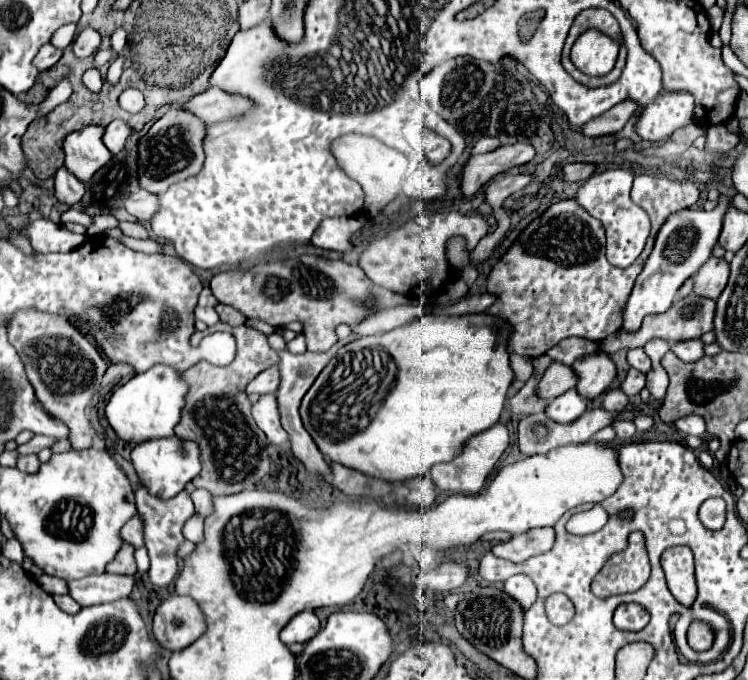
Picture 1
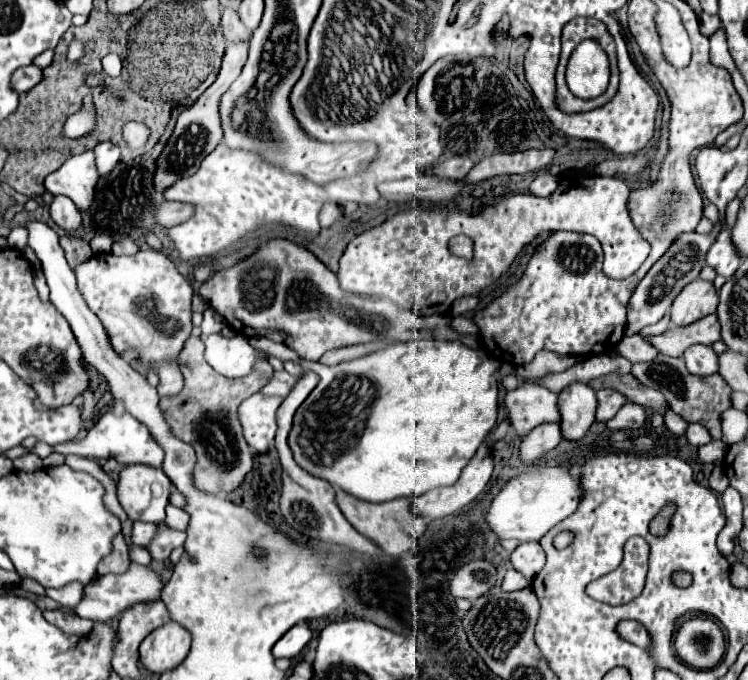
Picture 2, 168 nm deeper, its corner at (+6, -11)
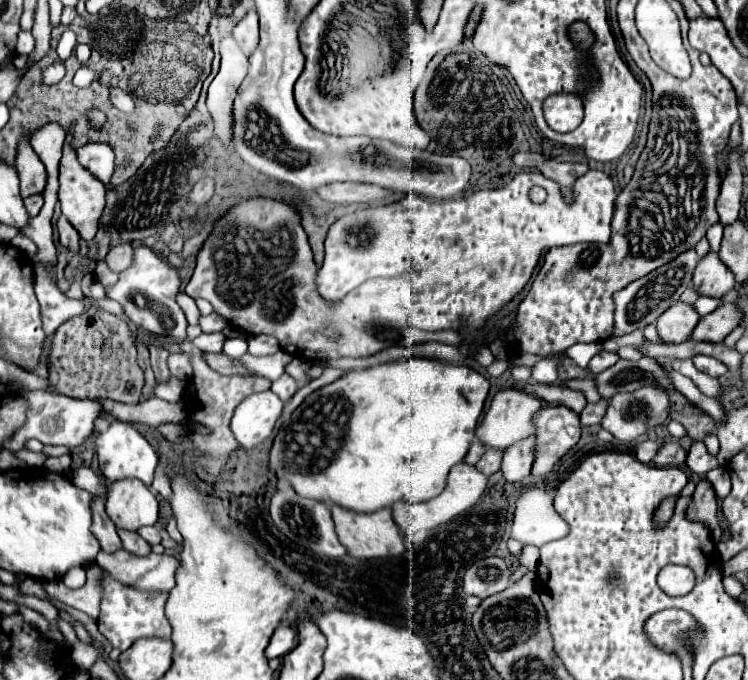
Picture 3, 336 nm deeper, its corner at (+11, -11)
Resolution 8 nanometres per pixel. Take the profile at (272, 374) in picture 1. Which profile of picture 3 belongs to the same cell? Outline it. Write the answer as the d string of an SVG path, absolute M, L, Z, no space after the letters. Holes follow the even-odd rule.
M284 373L280 379L276 379L272 383L272 391L282 399L282 401L288 401L296 391L298 391L298 383L294 377L290 377L288 373Z

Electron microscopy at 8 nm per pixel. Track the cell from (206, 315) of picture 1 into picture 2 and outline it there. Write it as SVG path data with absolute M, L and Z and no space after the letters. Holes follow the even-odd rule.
M201 335L205 343L207 363L221 375L245 377L257 363L257 359L269 359L269 353L249 345L247 337L235 335L231 339L223 335Z

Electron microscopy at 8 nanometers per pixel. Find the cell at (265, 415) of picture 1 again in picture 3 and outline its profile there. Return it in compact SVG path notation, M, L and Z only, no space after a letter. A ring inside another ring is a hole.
M252 393L236 407L230 421L230 429L244 449L252 449L272 435L274 423L280 413L282 401L276 393Z

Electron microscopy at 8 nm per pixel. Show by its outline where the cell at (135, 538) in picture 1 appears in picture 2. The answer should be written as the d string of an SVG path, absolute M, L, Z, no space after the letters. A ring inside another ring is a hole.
M133 523L133 543L139 547L145 547L153 537L157 535L157 527L153 523Z

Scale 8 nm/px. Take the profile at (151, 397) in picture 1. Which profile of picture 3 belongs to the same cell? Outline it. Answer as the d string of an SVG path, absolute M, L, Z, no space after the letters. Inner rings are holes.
M112 421L110 427L104 433L96 435L94 449L96 449L98 461L100 461L100 471L108 481L136 477L146 485L152 483L154 471L156 471L156 465L158 465L158 455L152 449L152 445L140 435L140 431L136 431L132 425L120 423L120 421Z

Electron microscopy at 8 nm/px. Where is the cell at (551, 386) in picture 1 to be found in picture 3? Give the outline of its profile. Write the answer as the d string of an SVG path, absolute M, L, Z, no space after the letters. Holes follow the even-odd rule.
M504 389L498 391L490 403L488 413L484 415L482 425L476 429L478 439L486 445L486 447L496 447L496 449L508 449L510 445L514 445L516 441L530 437L534 433L534 423L532 423L532 415L536 411L542 409L542 401L532 395L532 393L524 393L520 389Z

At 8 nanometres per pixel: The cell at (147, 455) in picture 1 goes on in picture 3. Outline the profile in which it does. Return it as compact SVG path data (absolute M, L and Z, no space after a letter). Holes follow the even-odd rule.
M120 479L108 487L106 513L116 527L136 531L144 525L156 525L156 505L150 487L138 479Z

